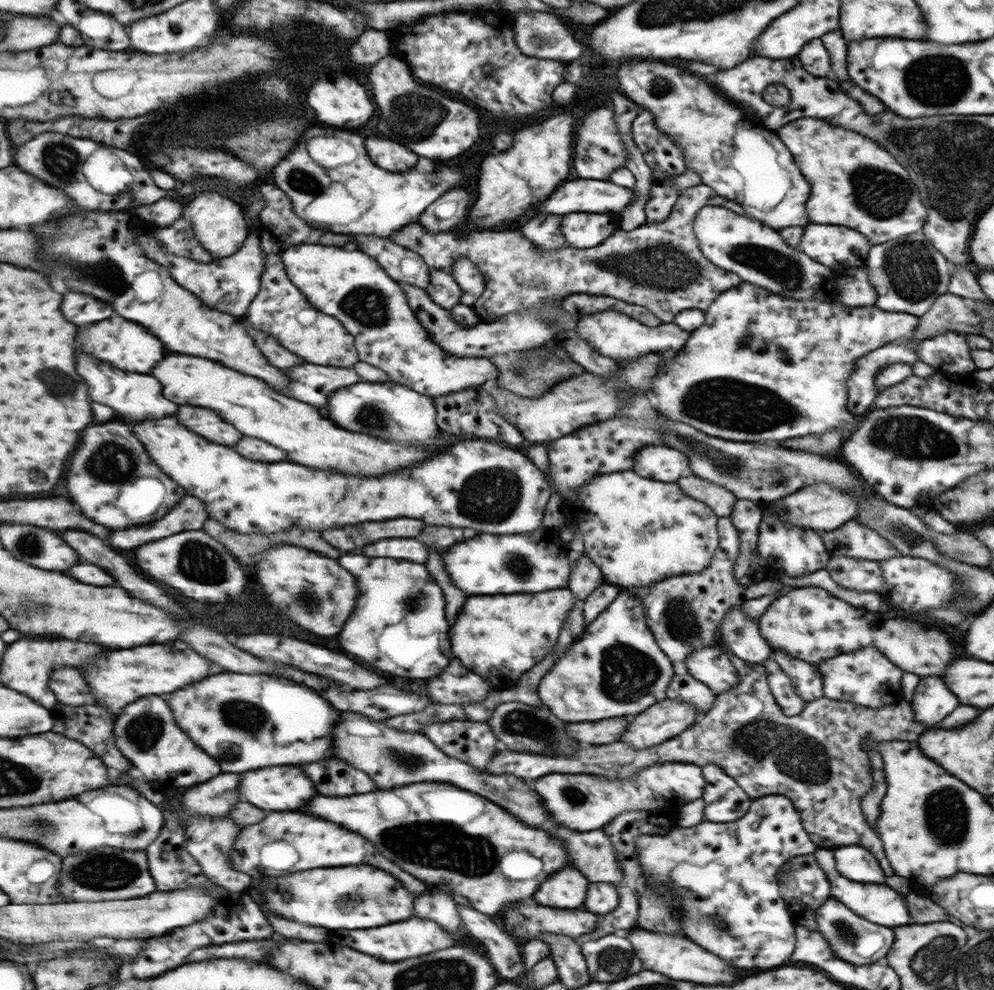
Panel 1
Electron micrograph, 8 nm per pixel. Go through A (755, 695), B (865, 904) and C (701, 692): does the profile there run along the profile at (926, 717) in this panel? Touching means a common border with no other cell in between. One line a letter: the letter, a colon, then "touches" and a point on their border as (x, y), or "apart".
A: touches (915, 719)
B: apart
C: apart

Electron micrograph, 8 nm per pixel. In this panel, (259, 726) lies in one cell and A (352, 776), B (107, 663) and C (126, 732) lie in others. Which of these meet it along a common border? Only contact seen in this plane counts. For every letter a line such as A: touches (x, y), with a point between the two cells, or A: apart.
A: touches (316, 761)
B: touches (188, 685)
C: touches (203, 749)

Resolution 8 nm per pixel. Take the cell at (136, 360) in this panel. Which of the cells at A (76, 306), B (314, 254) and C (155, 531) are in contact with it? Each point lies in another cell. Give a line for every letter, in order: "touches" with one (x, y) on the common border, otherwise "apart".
A: touches (100, 321)
B: apart
C: apart

